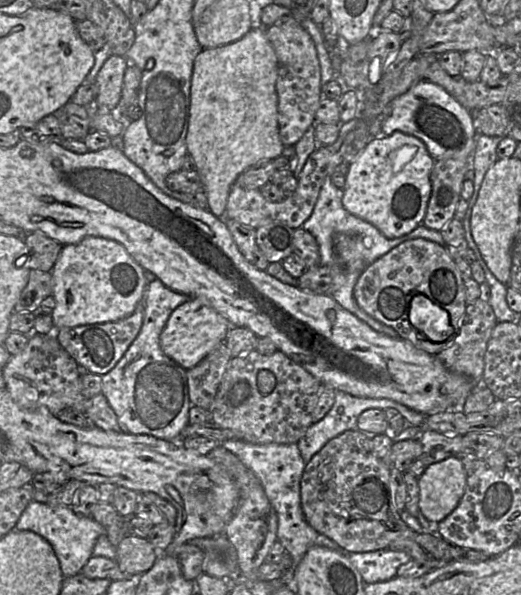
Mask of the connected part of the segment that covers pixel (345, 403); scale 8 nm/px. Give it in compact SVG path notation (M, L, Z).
M336 391L335 403L327 415L320 421L313 423L308 429L305 436L302 437L298 442L298 448L305 464L307 464L312 457L319 452L324 445L331 439L342 434L348 430L357 429L357 421L359 416L368 409L396 409L401 416L408 420L413 426L422 426L427 416L412 410L396 401L386 398L366 398L352 396L343 391Z

